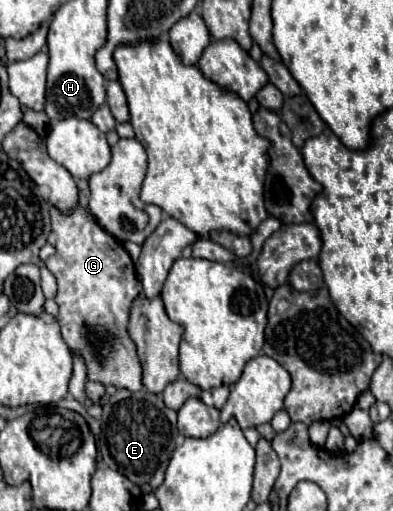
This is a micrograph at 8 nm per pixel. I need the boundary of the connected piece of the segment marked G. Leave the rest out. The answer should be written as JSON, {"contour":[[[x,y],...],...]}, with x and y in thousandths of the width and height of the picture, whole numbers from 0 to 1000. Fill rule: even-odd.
{"contour":[[[209,403],[178,423],[158,423],[153,411],[132,407],[127,423],[132,458],[122,462],[122,474],[142,485],[142,497],[117,509],[117,524],[148,552],[142,595],[153,599],[148,634],[163,669],[178,685],[209,693],[224,720],[224,744],[265,755],[290,751],[295,759],[326,759],[336,767],[356,763],[361,720],[321,642],[331,599],[361,571],[361,560],[346,548],[331,497],[270,458]]]}

